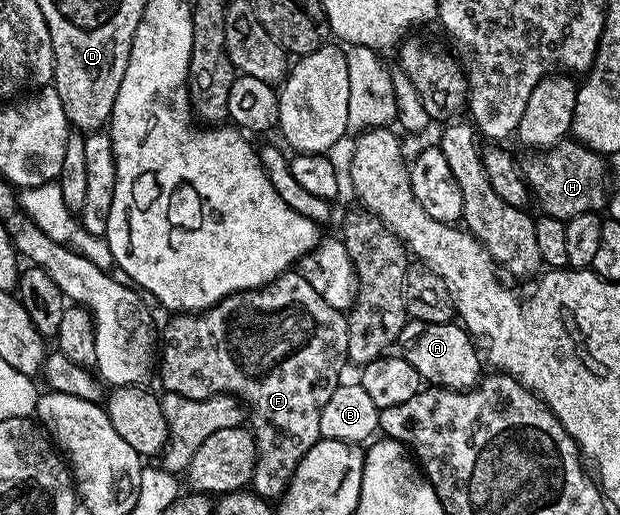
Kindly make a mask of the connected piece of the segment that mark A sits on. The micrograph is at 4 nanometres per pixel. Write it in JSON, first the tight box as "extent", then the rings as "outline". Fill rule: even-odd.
{"extent":[399,320,483,392],"outline":[[[409,320],[401,331],[399,352],[407,362],[411,362],[411,366],[415,366],[415,370],[419,370],[422,381],[438,388],[463,392],[475,387],[483,376],[483,360],[478,345],[474,337],[457,322],[428,324],[422,320]]]}

